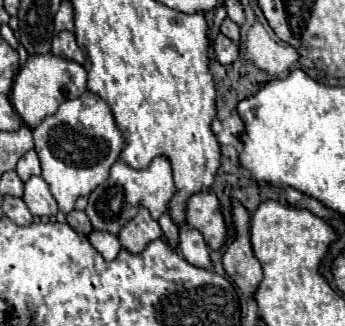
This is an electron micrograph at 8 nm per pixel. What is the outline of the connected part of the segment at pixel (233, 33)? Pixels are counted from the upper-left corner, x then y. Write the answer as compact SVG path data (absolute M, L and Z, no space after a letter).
M226 17L226 19L222 21L220 31L222 31L226 37L230 37L232 41L236 41L236 43L240 41L240 27L238 27L238 25L236 25L232 19L228 19L228 17Z

